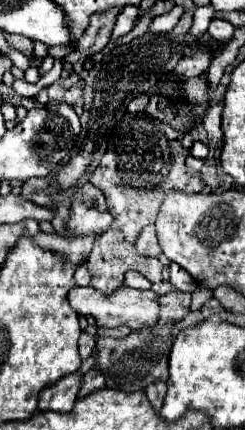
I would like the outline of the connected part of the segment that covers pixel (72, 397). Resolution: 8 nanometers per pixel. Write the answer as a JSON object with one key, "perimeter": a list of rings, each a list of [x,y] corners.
{"perimeter":[[[73,372],[67,378],[61,378],[47,390],[43,390],[39,398],[39,410],[55,410],[55,412],[69,412],[77,400],[81,388],[81,374]]]}

